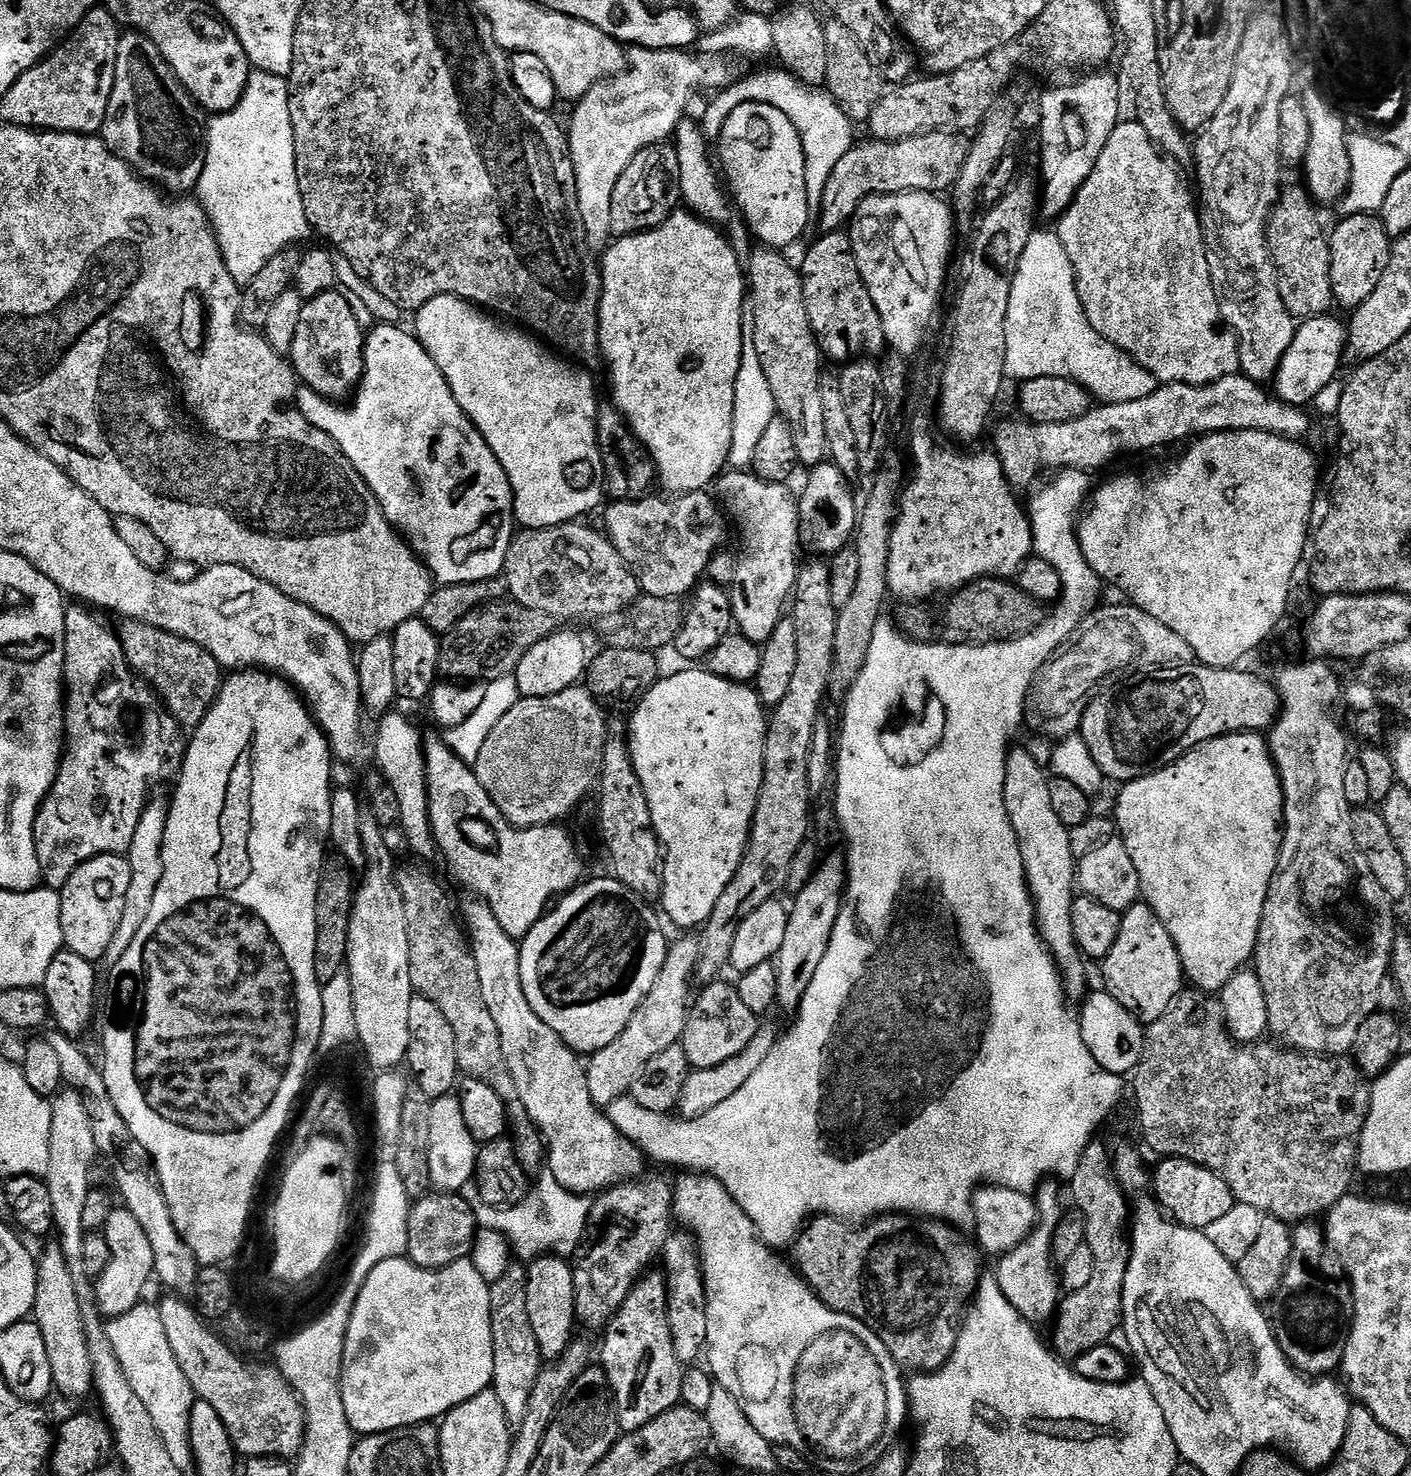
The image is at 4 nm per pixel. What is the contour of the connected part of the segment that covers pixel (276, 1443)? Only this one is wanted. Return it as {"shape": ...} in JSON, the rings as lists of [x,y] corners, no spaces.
{"shape":[[[176,1294],[165,1297],[158,1307],[174,1358],[178,1358],[178,1366],[182,1366],[182,1374],[186,1374],[186,1382],[190,1382],[196,1399],[210,1402],[218,1418],[222,1418],[237,1453],[244,1458],[295,1457],[304,1444],[304,1410],[280,1369],[251,1368],[231,1352],[233,1349],[215,1331],[212,1333],[203,1324],[201,1313],[189,1301],[189,1305],[184,1301],[187,1299]]]}

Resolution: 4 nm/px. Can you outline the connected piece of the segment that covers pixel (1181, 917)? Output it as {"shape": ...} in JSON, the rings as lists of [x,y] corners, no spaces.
{"shape":[[[1229,732],[1226,736],[1219,736],[1214,738],[1210,742],[1205,744],[1199,744],[1198,747],[1192,748],[1189,752],[1185,752],[1182,758],[1178,758],[1170,766],[1166,766],[1162,770],[1152,772],[1149,776],[1143,776],[1137,780],[1129,780],[1123,785],[1124,788],[1120,792],[1120,797],[1116,800],[1116,813],[1114,813],[1114,819],[1116,827],[1118,829],[1119,839],[1124,841],[1126,850],[1130,850],[1130,858],[1134,858],[1134,866],[1138,869],[1138,878],[1140,879],[1140,895],[1143,903],[1150,905],[1154,910],[1154,914],[1158,914],[1158,918],[1162,918],[1162,922],[1166,926],[1166,930],[1170,930],[1170,938],[1174,938],[1174,946],[1178,950],[1180,955],[1180,961],[1184,967],[1185,977],[1195,987],[1199,988],[1201,992],[1211,992],[1213,994],[1219,993],[1221,988],[1226,986],[1226,982],[1230,982],[1230,978],[1234,978],[1236,972],[1241,971],[1245,967],[1244,964],[1253,959],[1256,950],[1256,939],[1258,938],[1258,930],[1260,929],[1260,923],[1262,922],[1262,910],[1266,906],[1266,898],[1268,897],[1268,891],[1270,890],[1270,882],[1272,876],[1276,872],[1276,863],[1280,857],[1280,842],[1282,839],[1282,825],[1284,822],[1284,790],[1280,785],[1280,771],[1277,770],[1276,764],[1272,761],[1272,751],[1268,748],[1268,741],[1263,735],[1254,732]]]}

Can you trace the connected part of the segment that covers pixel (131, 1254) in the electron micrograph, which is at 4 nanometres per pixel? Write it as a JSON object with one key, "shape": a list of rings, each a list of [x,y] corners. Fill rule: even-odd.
{"shape":[[[120,1206],[118,1210],[109,1211],[108,1220],[104,1223],[103,1234],[108,1239],[110,1258],[106,1270],[94,1280],[94,1303],[104,1318],[124,1315],[130,1309],[141,1303],[144,1287],[148,1279],[153,1279],[154,1250],[150,1250],[150,1242],[138,1226],[134,1214]]]}

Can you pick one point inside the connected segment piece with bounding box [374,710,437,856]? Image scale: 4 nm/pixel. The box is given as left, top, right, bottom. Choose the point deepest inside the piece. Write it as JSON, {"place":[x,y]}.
{"place":[399,745]}

